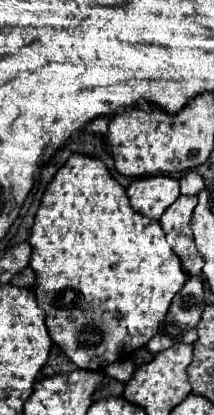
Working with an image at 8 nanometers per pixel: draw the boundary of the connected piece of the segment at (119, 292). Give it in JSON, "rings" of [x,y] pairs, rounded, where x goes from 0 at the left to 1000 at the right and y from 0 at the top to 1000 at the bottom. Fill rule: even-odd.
{"rings":[[[341,371],[220,448],[192,496],[164,516],[136,583],[154,593],[136,641],[164,651],[164,713],[220,757],[238,819],[257,819],[257,829],[322,858],[350,882],[425,896],[491,892],[519,872],[584,863],[621,843],[678,834],[734,805],[808,713],[874,675],[836,624],[846,629],[846,617],[893,583],[911,588],[888,547],[808,549],[808,559],[771,559],[734,530],[640,516],[603,492],[584,453],[519,429],[491,395],[453,381],[379,371]],[[850,554],[850,566],[888,566],[874,588],[813,576],[846,566]],[[397,805],[435,805],[425,814],[453,829],[425,839],[369,834],[369,819]]]}

